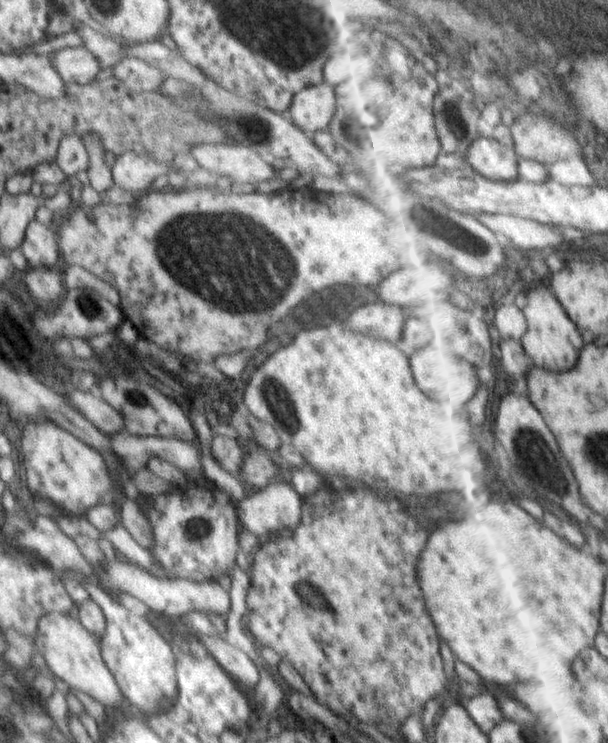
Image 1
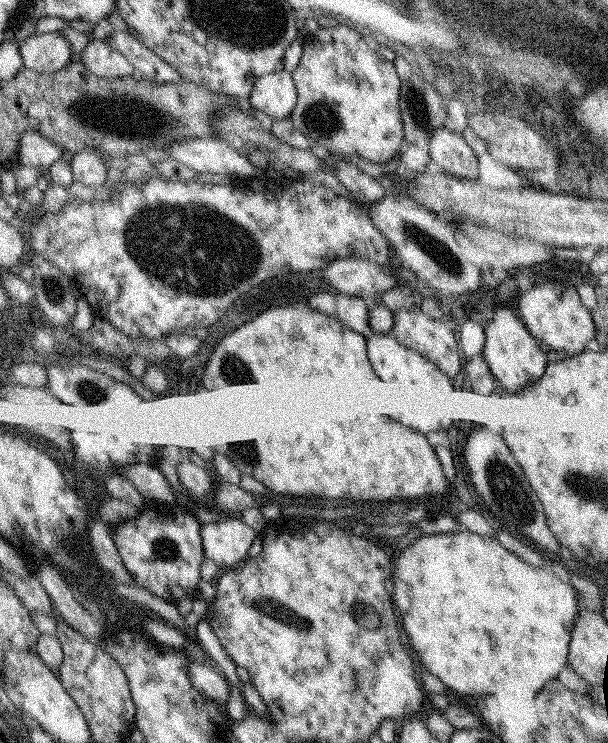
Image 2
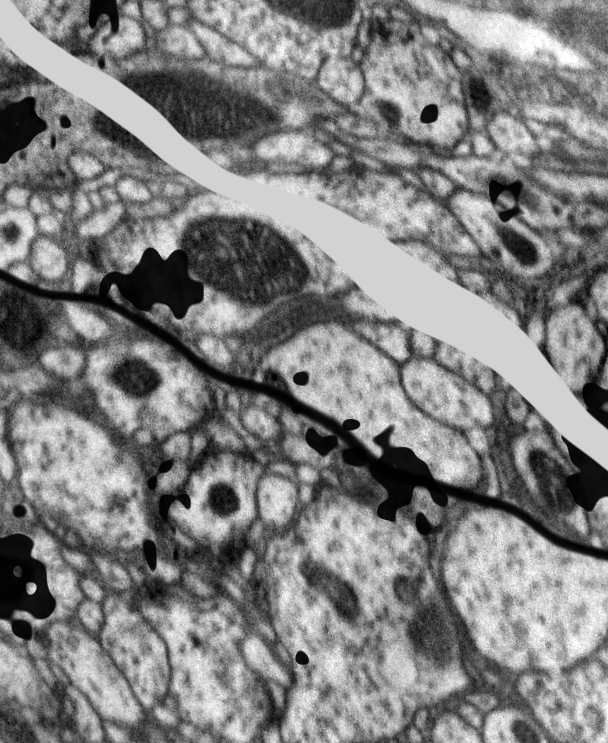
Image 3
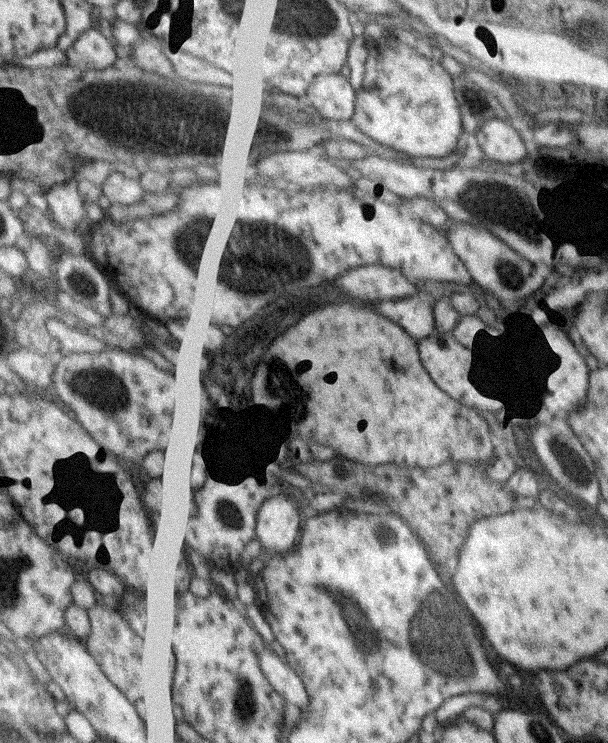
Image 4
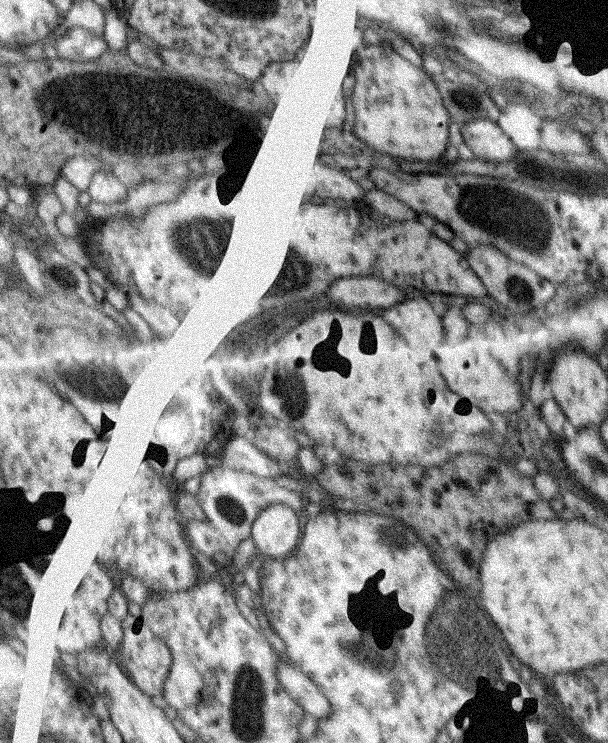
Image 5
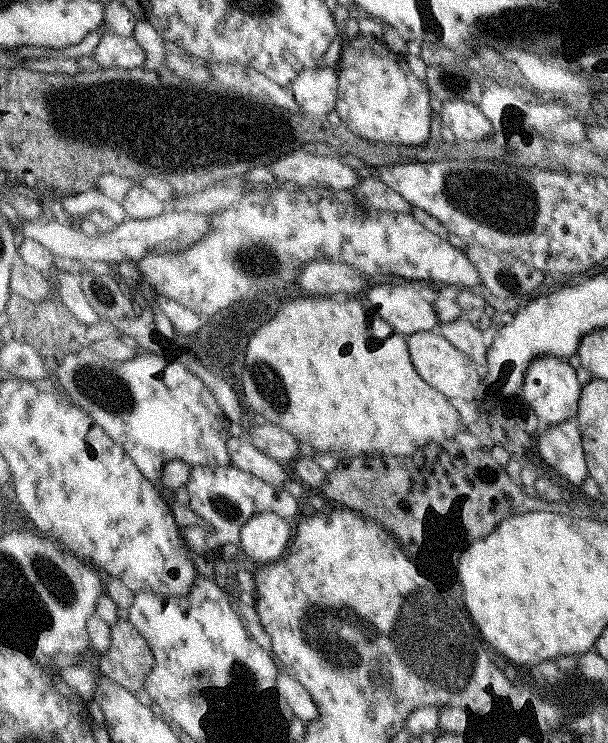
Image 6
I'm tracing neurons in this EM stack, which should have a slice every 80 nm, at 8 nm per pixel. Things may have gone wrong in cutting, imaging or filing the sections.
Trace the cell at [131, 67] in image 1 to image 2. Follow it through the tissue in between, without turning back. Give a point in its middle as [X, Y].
[99, 57]

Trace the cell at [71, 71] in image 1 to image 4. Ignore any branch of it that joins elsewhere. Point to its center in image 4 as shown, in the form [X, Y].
[93, 51]

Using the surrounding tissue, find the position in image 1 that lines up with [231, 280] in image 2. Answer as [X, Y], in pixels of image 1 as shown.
[272, 295]

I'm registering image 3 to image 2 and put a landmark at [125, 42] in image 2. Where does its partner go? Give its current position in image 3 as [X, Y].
[191, 26]

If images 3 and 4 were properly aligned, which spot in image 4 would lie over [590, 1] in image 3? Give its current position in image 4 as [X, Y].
[591, 12]

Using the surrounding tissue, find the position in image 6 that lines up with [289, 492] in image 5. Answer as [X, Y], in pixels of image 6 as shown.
[279, 492]

